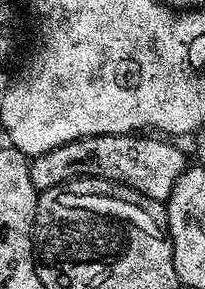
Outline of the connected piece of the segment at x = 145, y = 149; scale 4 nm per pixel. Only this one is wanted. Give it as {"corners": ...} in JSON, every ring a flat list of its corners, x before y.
{"corners":[[108,133,94,137,80,137,71,143,63,143,51,151,41,153,29,162,31,183,39,191,64,186,64,181,90,173,105,181,118,181,146,197,144,200,168,202,171,191,187,167,185,153,172,140,158,139,153,135,133,133]]}

